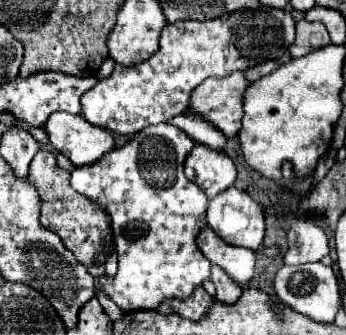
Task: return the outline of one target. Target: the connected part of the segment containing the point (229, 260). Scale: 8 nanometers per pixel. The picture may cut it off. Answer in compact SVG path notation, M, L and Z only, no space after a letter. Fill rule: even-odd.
M208 226L198 234L198 248L202 254L216 266L224 268L240 286L248 284L248 280L254 276L254 260L256 254L252 250L242 250L240 246L230 246L228 242L222 242Z

